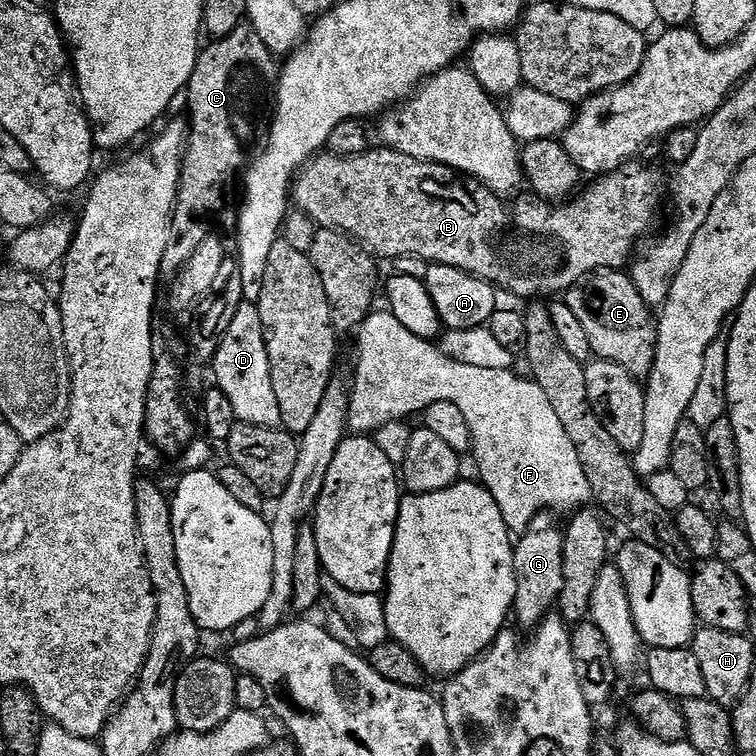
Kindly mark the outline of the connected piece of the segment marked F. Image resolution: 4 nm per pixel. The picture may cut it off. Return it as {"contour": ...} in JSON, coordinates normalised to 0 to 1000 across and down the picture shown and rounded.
{"contour":[[[493,410],[488,413],[487,419],[474,435],[474,446],[476,444],[476,458],[471,466],[471,493],[466,497],[466,508],[463,503],[463,517],[460,520],[460,565],[471,574],[492,574],[499,566],[515,558],[534,558],[552,545],[560,546],[562,538],[574,532],[583,529],[585,532],[601,532],[607,541],[611,542],[614,552],[620,560],[624,570],[623,597],[630,601],[630,619],[635,623],[632,628],[634,639],[639,640],[643,648],[648,648],[648,653],[653,653],[653,664],[659,664],[659,675],[664,675],[664,685],[669,690],[673,704],[687,706],[704,694],[704,687],[714,677],[734,675],[737,679],[751,677],[761,679],[763,675],[774,671],[784,660],[780,646],[780,638],[776,636],[775,626],[770,622],[770,614],[765,608],[765,599],[759,593],[759,586],[754,585],[754,578],[749,574],[743,561],[738,556],[735,546],[722,521],[717,519],[716,511],[697,496],[681,497],[677,489],[642,489],[638,484],[616,484],[616,479],[606,479],[601,474],[595,474],[573,451],[553,447],[553,442],[542,442],[542,437],[537,437],[537,431],[532,431],[532,426],[526,426],[526,421],[521,421],[517,410]]]}

